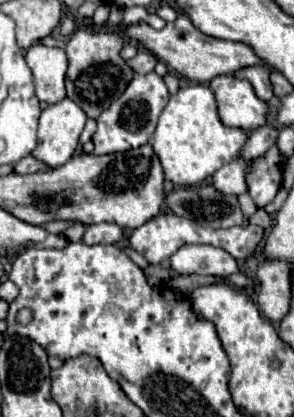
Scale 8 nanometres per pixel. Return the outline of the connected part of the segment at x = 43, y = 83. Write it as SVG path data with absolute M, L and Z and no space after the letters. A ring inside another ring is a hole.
M34 44L26 52L26 62L34 74L36 96L46 104L56 104L66 98L64 78L66 78L66 52L60 48L48 48L44 44Z

